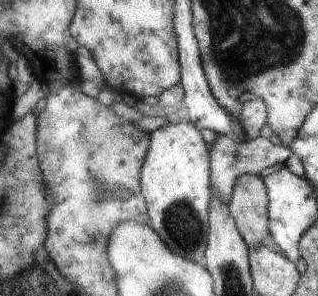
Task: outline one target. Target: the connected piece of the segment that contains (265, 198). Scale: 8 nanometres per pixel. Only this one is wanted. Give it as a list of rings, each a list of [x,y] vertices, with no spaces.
[[[258,174],[242,175],[230,199],[230,211],[250,249],[268,247],[264,245],[264,240],[272,236],[272,231],[269,187],[264,177]]]

